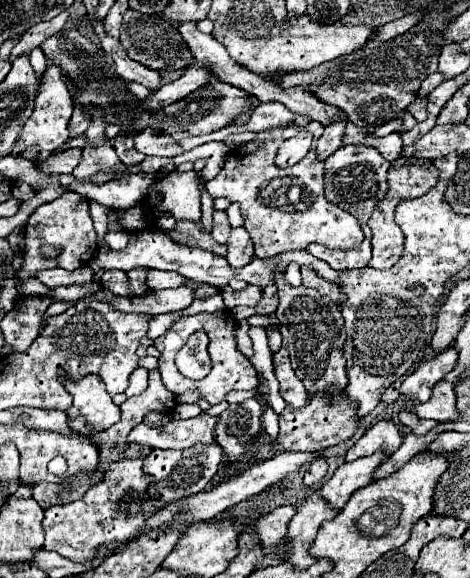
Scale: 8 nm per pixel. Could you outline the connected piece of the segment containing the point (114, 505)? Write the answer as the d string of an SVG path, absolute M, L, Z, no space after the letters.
M138 454L132 458L120 458L118 462L108 462L104 466L106 472L102 474L102 480L90 486L82 500L50 506L44 512L44 548L74 562L88 562L96 558L100 548L114 550L142 530L144 524L158 512L156 500L148 494L152 478L142 470L144 458L144 454Z

